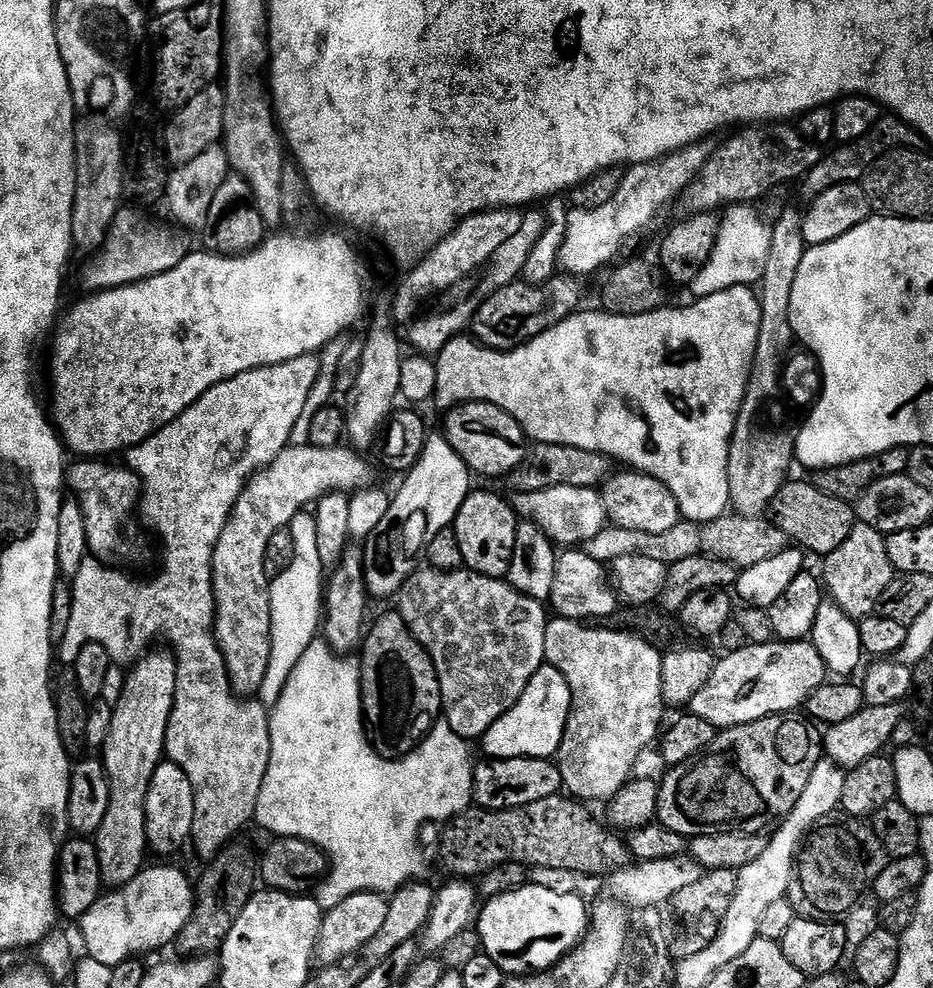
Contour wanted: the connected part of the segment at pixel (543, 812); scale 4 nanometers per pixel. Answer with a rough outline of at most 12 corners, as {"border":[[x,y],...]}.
{"border":[[559,794],[443,830],[456,878],[500,864],[601,876],[629,845]]}

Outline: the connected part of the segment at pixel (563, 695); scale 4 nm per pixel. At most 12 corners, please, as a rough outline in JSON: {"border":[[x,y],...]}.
{"border":[[541,664],[482,738],[494,760],[547,760],[571,709],[566,678]]}

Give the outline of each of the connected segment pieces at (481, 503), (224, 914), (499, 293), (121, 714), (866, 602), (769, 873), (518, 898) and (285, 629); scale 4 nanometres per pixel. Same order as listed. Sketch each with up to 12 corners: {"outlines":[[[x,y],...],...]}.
{"outlines":[[[472,490],[454,529],[463,567],[507,577],[520,529],[511,503]],[[232,842],[211,861],[174,941],[212,954],[258,888],[258,856]],[[585,281],[510,282],[472,315],[470,336],[511,352],[581,311]],[[171,655],[143,657],[112,712],[110,806],[94,837],[115,890],[146,867],[146,794],[165,759]],[[857,523],[823,557],[822,584],[851,618],[894,579],[883,532]],[[822,758],[762,854],[737,871],[719,921],[728,962],[787,897],[806,837],[840,808],[845,771]],[[533,882],[485,899],[480,948],[508,971],[543,940],[567,956],[589,905]],[[315,515],[290,525],[292,561],[270,584],[270,666],[272,709],[318,639],[326,569]]]}

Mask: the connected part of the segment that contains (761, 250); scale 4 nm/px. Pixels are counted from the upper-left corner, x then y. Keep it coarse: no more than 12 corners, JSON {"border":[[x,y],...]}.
{"border":[[732,206],[690,285],[693,297],[761,283],[772,231]]}

